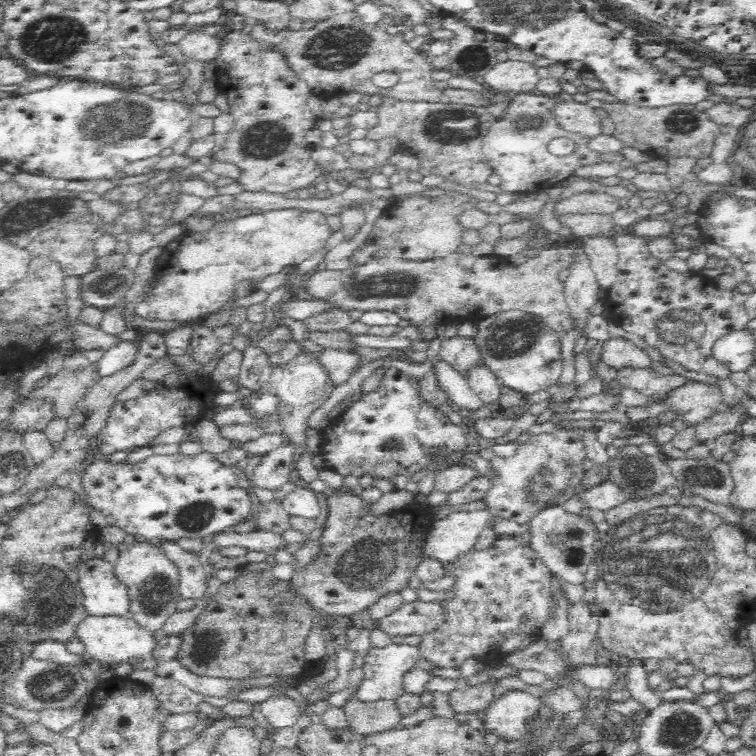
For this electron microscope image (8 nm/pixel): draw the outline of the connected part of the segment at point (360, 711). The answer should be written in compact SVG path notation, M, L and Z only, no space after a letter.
M352 697L343 708L347 713L348 728L365 735L396 729L403 718L397 700L365 702Z

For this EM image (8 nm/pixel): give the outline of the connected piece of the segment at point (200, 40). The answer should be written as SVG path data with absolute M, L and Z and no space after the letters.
M202 31L189 32L177 46L182 50L182 56L192 56L204 62L210 62L220 56L222 52L221 34L206 34Z

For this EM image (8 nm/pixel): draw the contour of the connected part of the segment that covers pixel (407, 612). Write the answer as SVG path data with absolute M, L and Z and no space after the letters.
M420 599L402 603L394 612L378 619L378 629L390 637L420 635L427 629L435 628L441 620L442 611L435 602Z

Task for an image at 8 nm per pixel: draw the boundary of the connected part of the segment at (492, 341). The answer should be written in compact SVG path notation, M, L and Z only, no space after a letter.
M510 310L484 317L475 326L477 331L473 339L481 360L495 374L498 382L528 396L557 385L558 378L564 370L564 356L562 356L562 348L560 347L561 334L550 327L546 318L530 312L522 312L522 310Z

